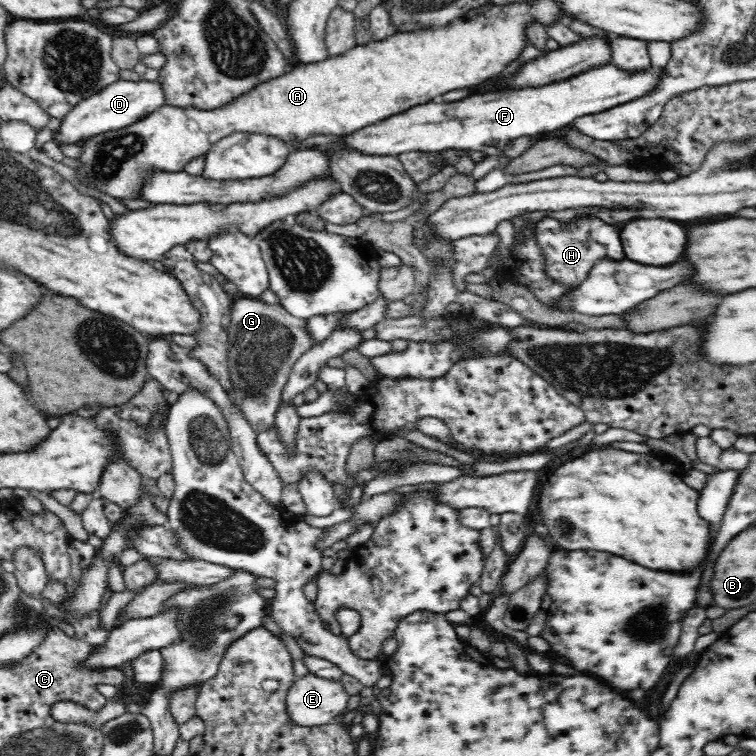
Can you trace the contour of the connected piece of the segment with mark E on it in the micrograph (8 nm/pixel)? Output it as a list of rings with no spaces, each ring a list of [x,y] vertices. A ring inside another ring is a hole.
[[[308,674],[291,681],[285,709],[296,726],[312,728],[330,724],[344,710],[348,697],[341,682]]]

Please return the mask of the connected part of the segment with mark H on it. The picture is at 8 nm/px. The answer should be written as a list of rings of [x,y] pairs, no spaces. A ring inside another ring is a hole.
[[[593,215],[574,220],[566,228],[560,227],[560,223],[552,218],[538,221],[536,237],[542,245],[542,253],[547,258],[547,272],[556,282],[562,282],[569,288],[577,288],[584,278],[588,276],[588,270],[598,260],[624,260],[625,254],[620,246],[619,232],[612,230],[599,218]]]

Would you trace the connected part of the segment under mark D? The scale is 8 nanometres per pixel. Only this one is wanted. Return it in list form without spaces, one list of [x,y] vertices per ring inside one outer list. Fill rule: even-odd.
[[[119,78],[116,82],[106,86],[104,90],[100,90],[98,94],[82,100],[76,108],[72,108],[62,118],[60,132],[53,139],[57,141],[58,145],[78,144],[86,137],[130,126],[164,105],[168,105],[168,97],[166,97],[166,89],[162,87],[162,83],[147,79],[131,81]]]

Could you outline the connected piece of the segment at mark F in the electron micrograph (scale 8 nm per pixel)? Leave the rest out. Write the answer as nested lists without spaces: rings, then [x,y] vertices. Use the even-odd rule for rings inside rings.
[[[611,63],[586,74],[578,74],[570,80],[550,82],[541,88],[474,92],[450,104],[428,101],[389,116],[379,123],[342,135],[339,146],[345,152],[359,152],[366,156],[397,156],[414,151],[471,150],[496,155],[505,165],[509,159],[504,158],[503,150],[510,140],[539,133],[549,134],[570,126],[581,116],[604,112],[645,95],[659,77],[645,71],[630,74],[616,69]]]

